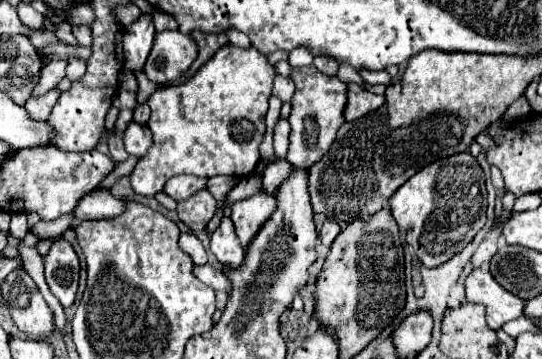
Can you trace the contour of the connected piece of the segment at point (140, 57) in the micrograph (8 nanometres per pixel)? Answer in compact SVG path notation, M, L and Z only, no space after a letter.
M141 16L137 22L125 28L123 32L123 54L125 54L125 68L131 72L141 72L155 38L153 20L149 16Z

